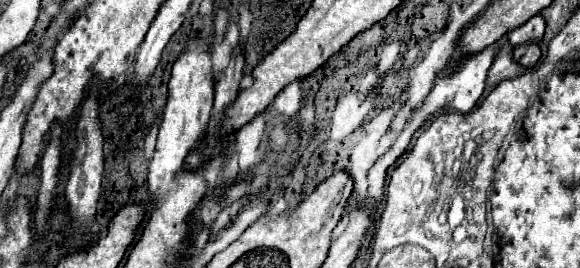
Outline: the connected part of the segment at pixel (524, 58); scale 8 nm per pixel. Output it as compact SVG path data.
M524 44L524 46L516 46L514 48L514 58L516 62L520 62L524 68L534 68L540 60L540 46L538 44Z

